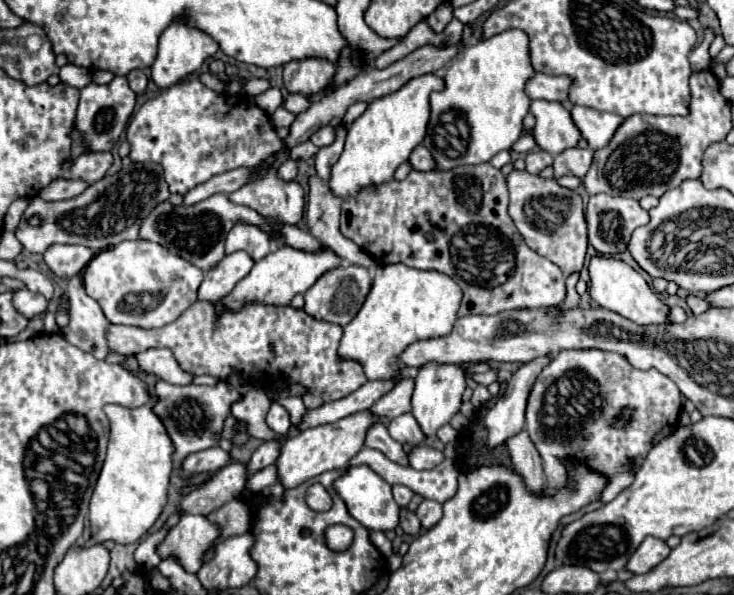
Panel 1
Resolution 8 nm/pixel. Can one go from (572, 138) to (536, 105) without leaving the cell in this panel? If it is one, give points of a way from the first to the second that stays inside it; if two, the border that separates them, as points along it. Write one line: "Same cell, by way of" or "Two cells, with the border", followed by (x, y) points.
Same cell, by way of (572, 134)

